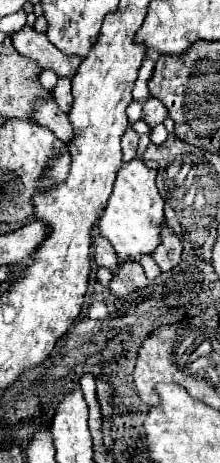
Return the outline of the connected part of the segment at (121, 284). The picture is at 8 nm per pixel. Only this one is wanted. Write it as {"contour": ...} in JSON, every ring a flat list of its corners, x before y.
{"contour":[[125,261,119,265,119,273,113,275,111,293,115,297,131,297,137,291,147,289,151,283,147,281,143,267,135,261]]}

